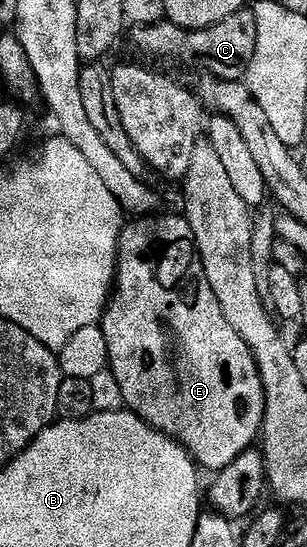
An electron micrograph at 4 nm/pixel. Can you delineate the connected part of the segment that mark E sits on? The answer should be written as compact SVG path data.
M153 214L133 219L131 222L125 223L124 231L120 234L120 247L116 254L114 291L102 317L106 346L110 346L108 366L114 374L114 378L118 378L118 386L122 386L125 409L133 412L135 416L141 416L151 428L156 428L158 431L166 433L170 439L178 441L192 455L193 460L201 469L209 468L209 473L215 474L226 466L230 466L230 462L234 462L234 458L249 451L255 445L252 444L255 440L257 443L264 426L264 407L266 406L264 387L250 346L246 346L246 342L242 342L238 330L234 330L234 326L230 326L230 322L226 322L226 318L222 314L222 306L218 306L218 298L214 298L214 290L210 290L210 282L206 278L204 264L200 261L200 251L196 248L196 241L192 239L192 231L187 219L180 214L177 216L164 215Z

